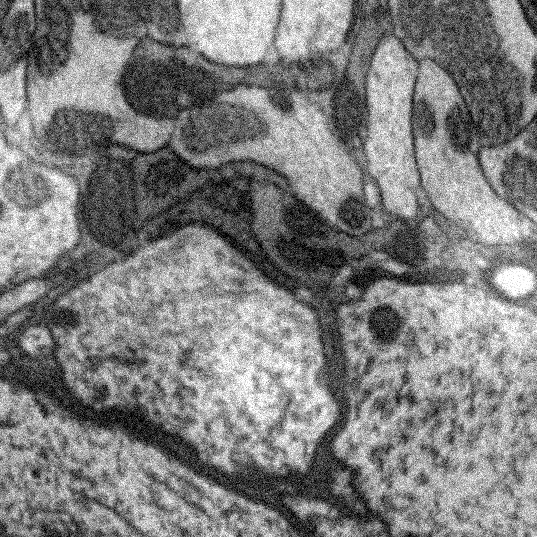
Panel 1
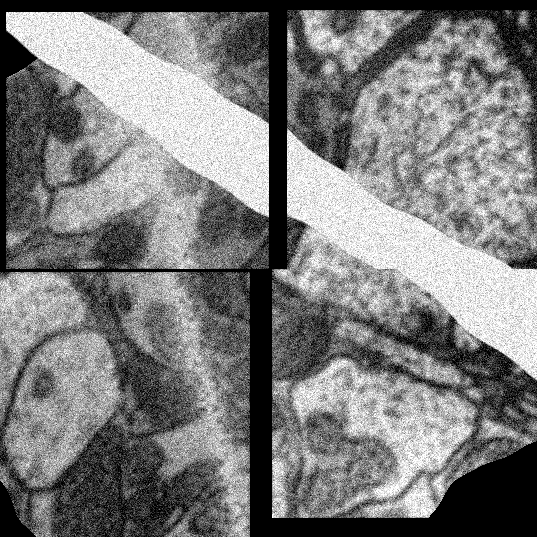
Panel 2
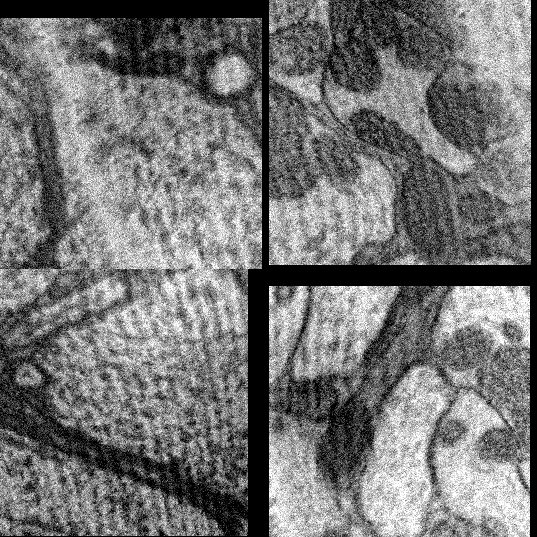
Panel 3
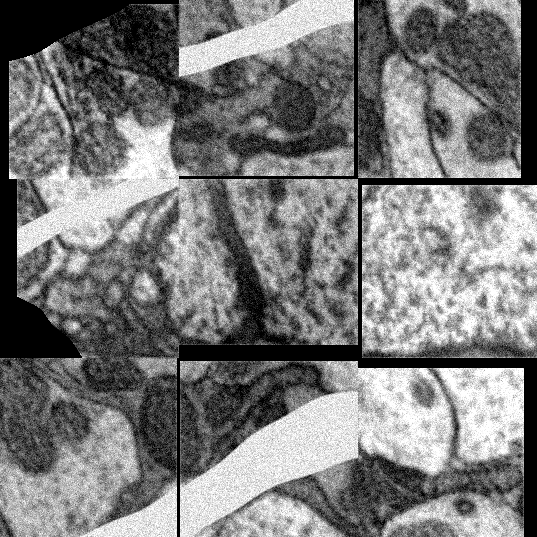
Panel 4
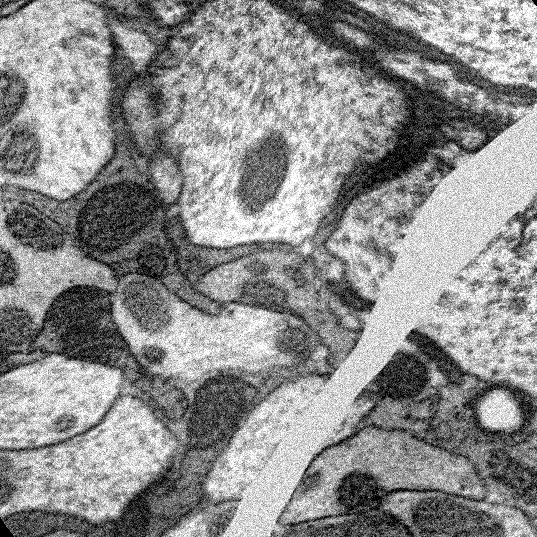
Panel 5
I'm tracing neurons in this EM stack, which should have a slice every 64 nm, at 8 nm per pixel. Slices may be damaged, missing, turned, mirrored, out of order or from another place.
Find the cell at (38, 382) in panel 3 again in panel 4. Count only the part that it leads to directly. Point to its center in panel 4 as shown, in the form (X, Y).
(145, 289)

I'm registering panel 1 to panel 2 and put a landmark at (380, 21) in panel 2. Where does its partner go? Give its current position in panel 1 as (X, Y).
(362, 348)

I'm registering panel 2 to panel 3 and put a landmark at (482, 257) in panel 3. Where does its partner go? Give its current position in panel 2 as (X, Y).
(284, 290)

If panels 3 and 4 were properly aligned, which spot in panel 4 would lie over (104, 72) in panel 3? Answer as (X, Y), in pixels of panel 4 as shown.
(283, 162)

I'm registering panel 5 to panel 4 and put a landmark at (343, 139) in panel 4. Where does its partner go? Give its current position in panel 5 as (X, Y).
(468, 377)

